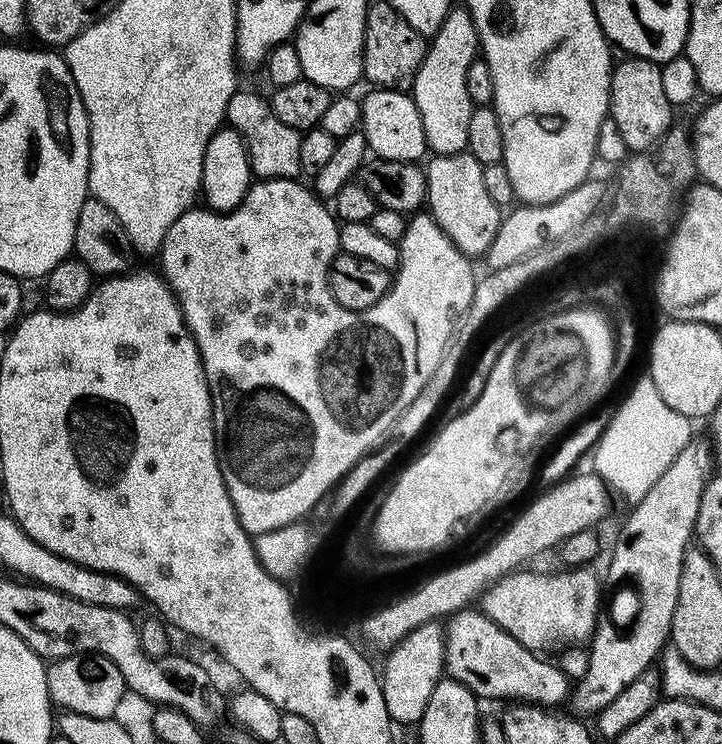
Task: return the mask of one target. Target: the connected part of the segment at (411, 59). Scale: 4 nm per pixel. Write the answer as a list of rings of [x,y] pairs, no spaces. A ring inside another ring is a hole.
[[[390,2],[384,4],[369,3],[368,17],[366,18],[366,30],[364,31],[364,74],[363,79],[369,80],[369,85],[378,88],[389,88],[390,90],[398,90],[399,92],[408,92],[415,86],[415,78],[418,74],[419,67],[426,58],[429,41],[422,34],[418,34],[418,30],[414,30],[414,26],[410,26],[410,22],[406,22],[406,18],[402,18],[402,14],[398,14],[398,10],[394,10],[394,6]]]

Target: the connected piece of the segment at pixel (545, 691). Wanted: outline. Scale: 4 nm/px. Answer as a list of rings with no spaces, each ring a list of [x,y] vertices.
[[[475,607],[463,608],[447,617],[444,633],[444,667],[447,675],[462,682],[462,686],[466,686],[475,696],[485,701],[511,701],[515,698],[517,701],[549,710],[560,706],[556,704],[563,700],[565,703],[570,696],[570,677],[559,663],[551,664],[550,661],[543,660],[544,658],[518,642],[485,612]]]

